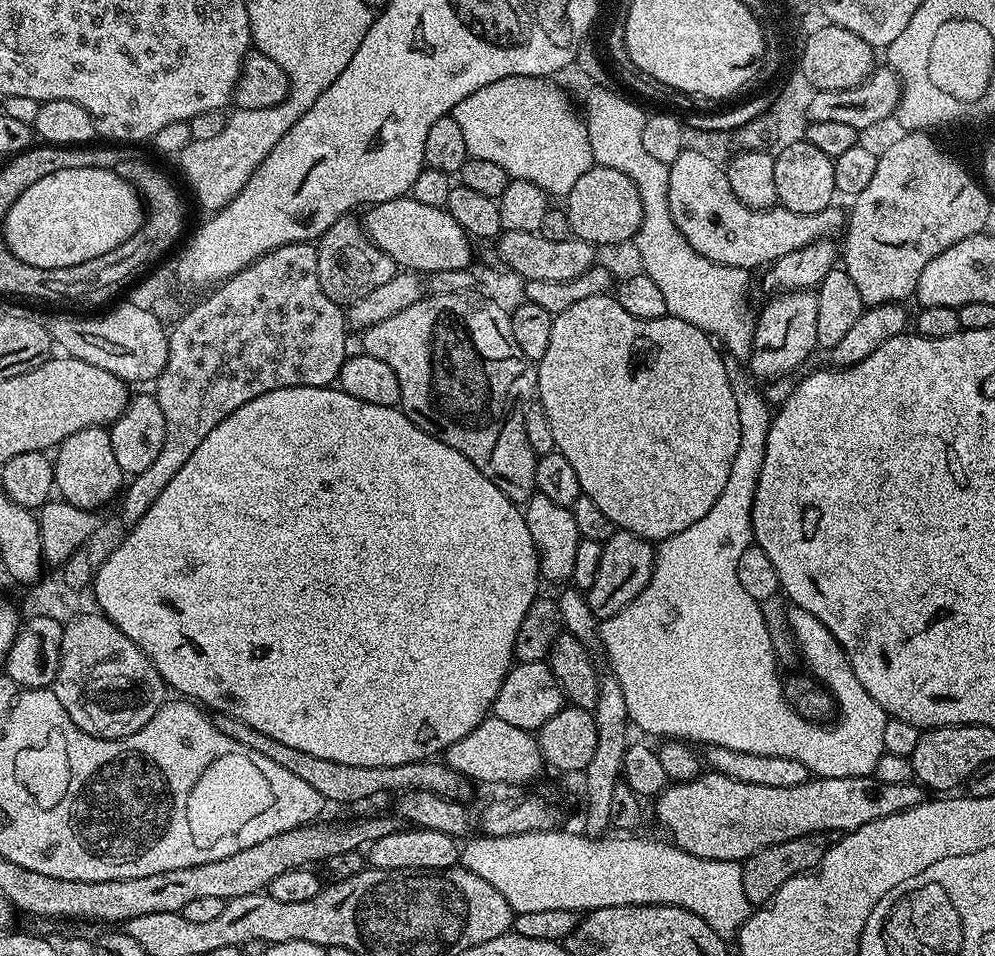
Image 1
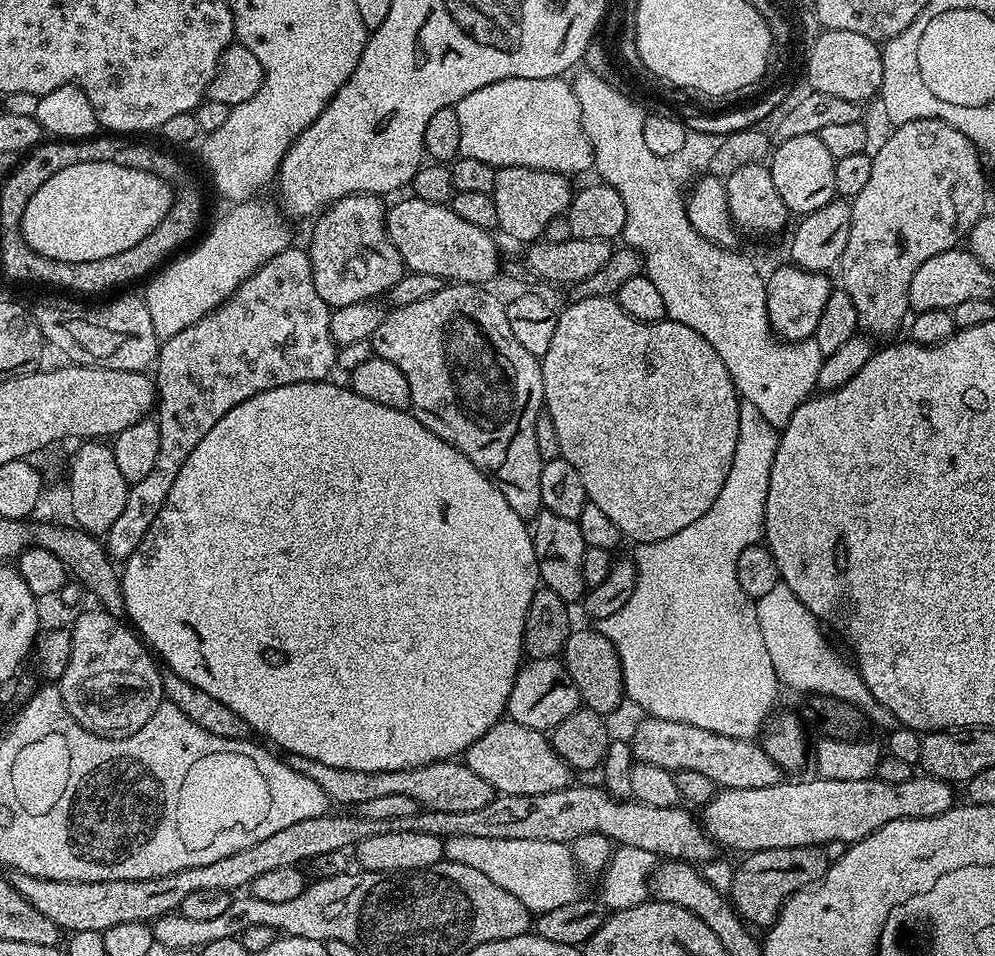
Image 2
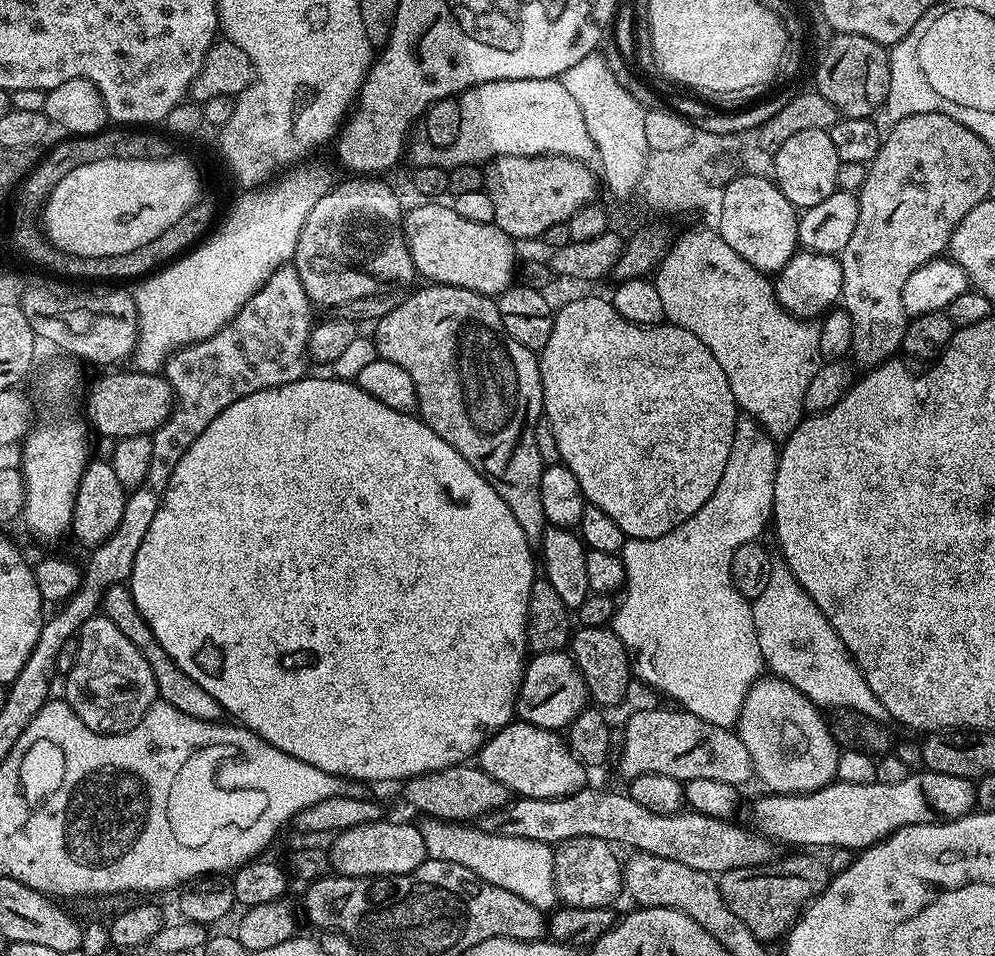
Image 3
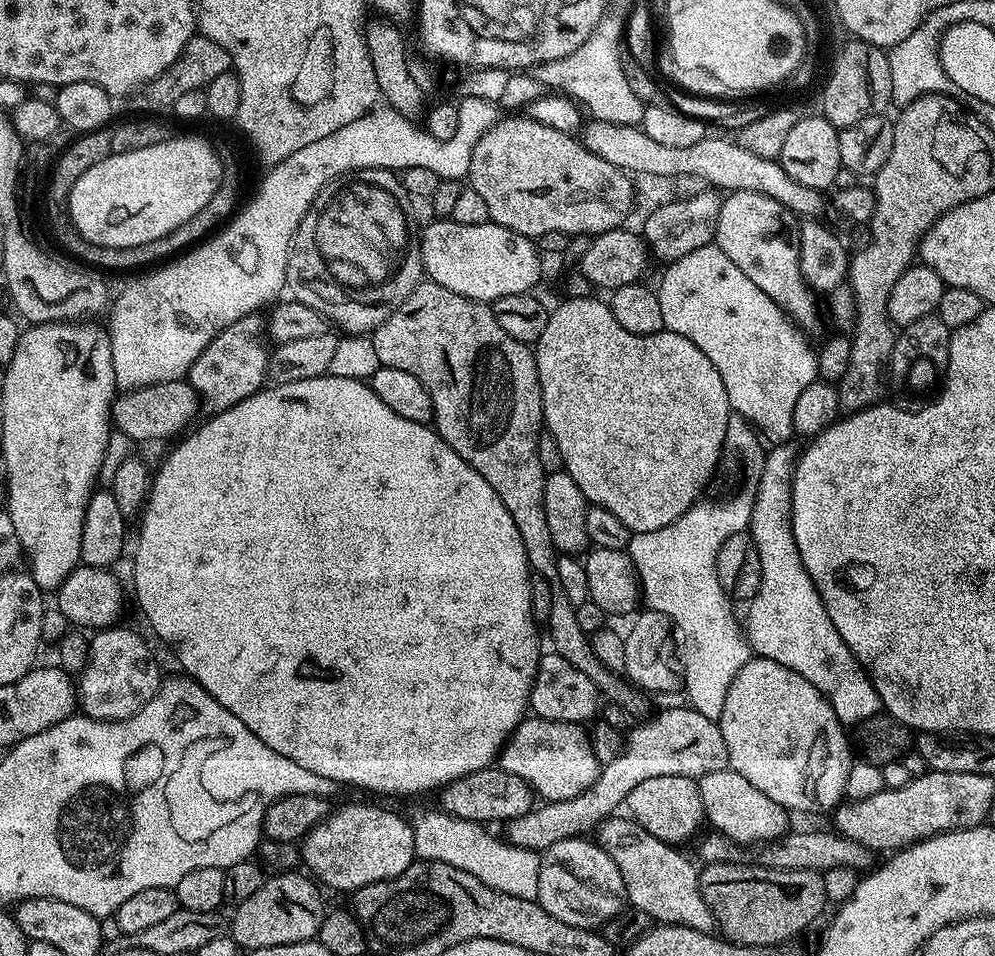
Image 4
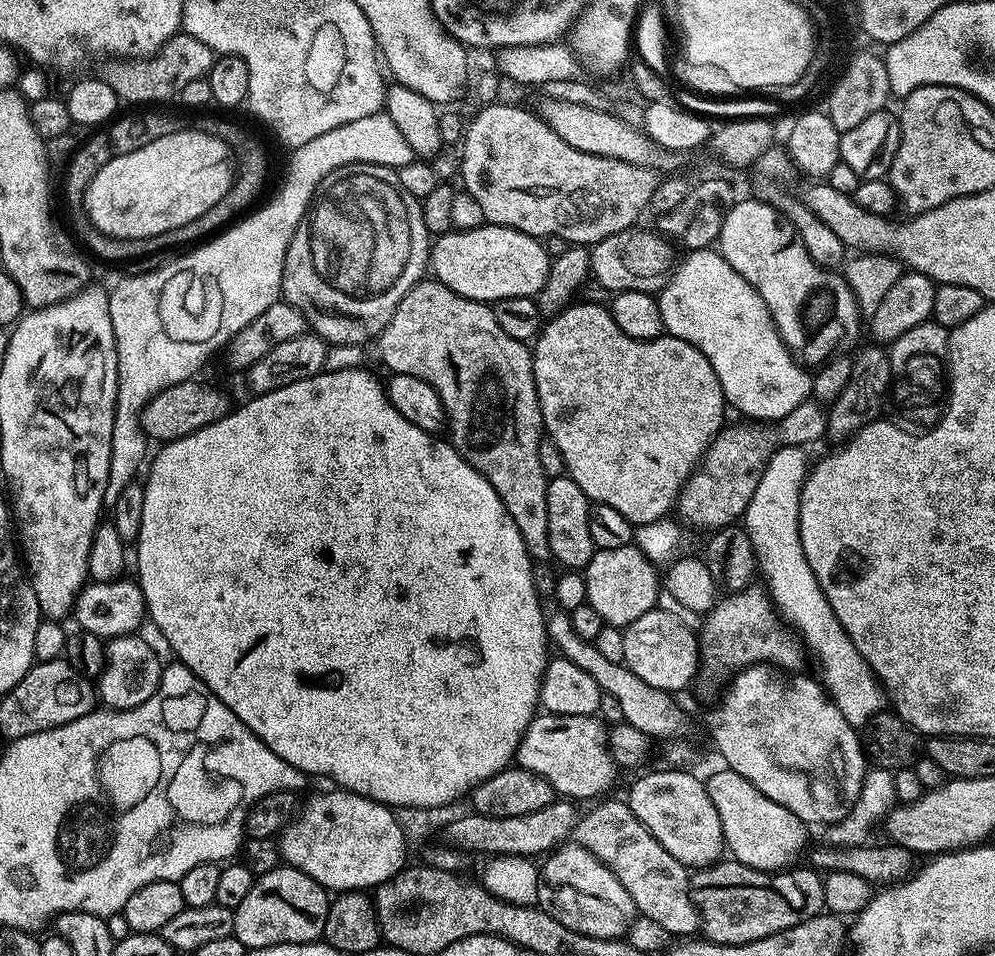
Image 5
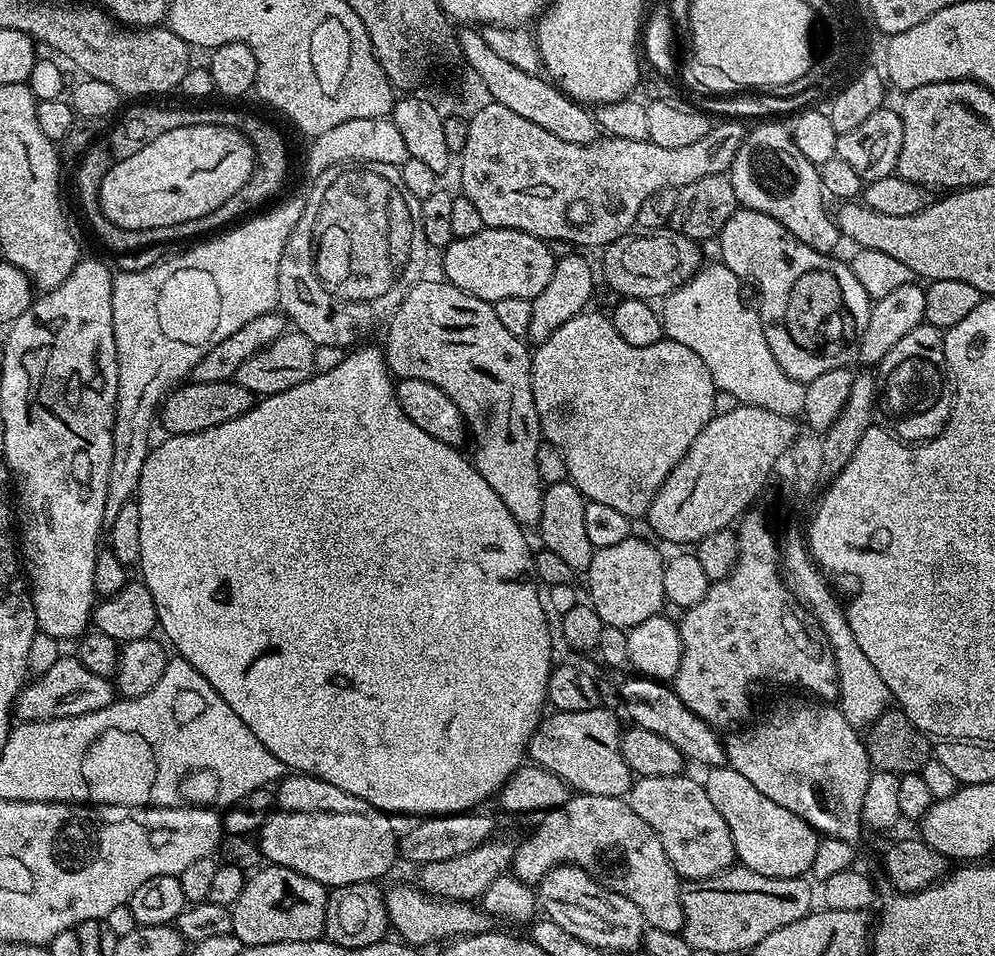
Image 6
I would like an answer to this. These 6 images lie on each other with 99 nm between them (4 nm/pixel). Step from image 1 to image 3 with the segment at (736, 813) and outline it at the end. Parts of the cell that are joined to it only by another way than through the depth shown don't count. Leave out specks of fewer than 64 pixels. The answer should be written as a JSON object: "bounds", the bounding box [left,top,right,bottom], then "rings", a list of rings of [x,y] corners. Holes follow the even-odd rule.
{"bounds":[756,770,976,850],"rings":[[[927,770],[913,771],[898,786],[842,784],[833,782],[817,792],[800,796],[764,794],[756,804],[759,831],[783,844],[813,844],[831,850],[863,850],[882,843],[900,828],[915,824],[938,824],[969,815],[976,802],[973,781]]]}

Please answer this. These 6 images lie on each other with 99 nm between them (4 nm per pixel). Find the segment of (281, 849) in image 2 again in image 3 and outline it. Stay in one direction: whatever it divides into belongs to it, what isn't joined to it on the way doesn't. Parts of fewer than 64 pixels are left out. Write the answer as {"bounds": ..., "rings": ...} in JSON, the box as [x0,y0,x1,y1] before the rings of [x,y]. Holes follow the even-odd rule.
{"bounds":[478,786,777,874],"rings":[[[585,786],[579,792],[547,800],[546,798],[513,799],[494,812],[480,817],[478,826],[483,832],[530,838],[543,844],[560,845],[566,839],[589,836],[607,840],[612,846],[625,844],[628,850],[654,854],[658,858],[670,858],[670,862],[682,862],[690,870],[702,870],[719,874],[743,868],[761,868],[777,859],[777,841],[759,830],[748,828],[732,820],[719,820],[691,810],[674,814],[654,814],[646,806],[638,806],[631,794],[603,792],[600,788]]]}

